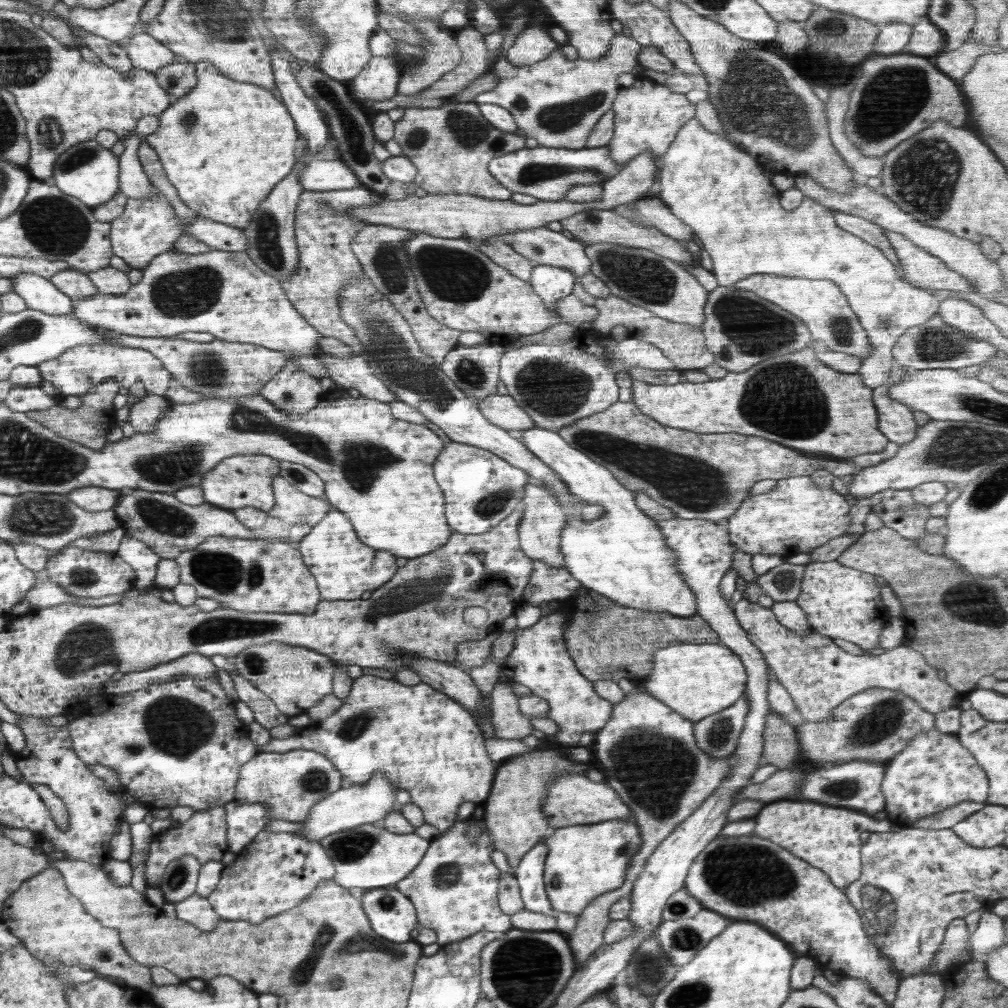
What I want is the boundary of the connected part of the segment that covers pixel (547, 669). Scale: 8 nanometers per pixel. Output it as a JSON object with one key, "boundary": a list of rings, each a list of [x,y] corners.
{"boundary":[[[556,610],[540,618],[530,628],[516,628],[514,650],[507,657],[503,669],[517,684],[529,688],[535,696],[542,698],[549,707],[547,716],[556,722],[558,729],[553,743],[578,746],[583,733],[597,733],[610,721],[613,704],[594,691],[592,682],[578,671],[568,647],[564,643],[564,628],[570,622],[570,613]]]}

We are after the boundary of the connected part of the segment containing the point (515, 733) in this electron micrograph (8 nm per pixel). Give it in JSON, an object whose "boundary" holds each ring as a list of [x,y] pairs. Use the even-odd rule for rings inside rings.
{"boundary":[[[496,684],[492,695],[494,737],[502,740],[522,739],[530,736],[534,728],[529,718],[519,712],[518,698],[509,686]]]}

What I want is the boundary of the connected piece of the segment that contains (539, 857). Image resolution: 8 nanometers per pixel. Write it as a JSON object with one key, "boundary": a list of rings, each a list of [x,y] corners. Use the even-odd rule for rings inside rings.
{"boundary":[[[542,837],[521,858],[514,875],[518,881],[524,908],[544,915],[554,915],[543,879],[544,860],[548,854],[546,840],[548,837]]]}

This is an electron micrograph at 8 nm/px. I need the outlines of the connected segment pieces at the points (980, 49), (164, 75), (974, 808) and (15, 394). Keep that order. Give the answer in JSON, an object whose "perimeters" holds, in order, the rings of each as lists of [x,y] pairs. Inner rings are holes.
{"perimeters":[[[[968,40],[952,52],[936,55],[933,62],[940,72],[959,84],[962,77],[968,74],[968,71],[974,66],[979,56],[998,52],[998,50],[1002,50],[1002,48],[988,46],[988,44],[976,44],[976,42]]],[[[180,57],[170,65],[158,69],[155,76],[160,88],[168,92],[172,102],[188,94],[198,82],[195,63],[182,60]]],[[[962,802],[957,806],[952,806],[946,811],[933,815],[932,817],[925,817],[919,819],[916,823],[908,824],[908,826],[896,826],[892,824],[892,831],[898,830],[898,828],[916,827],[930,830],[940,830],[949,828],[951,829],[958,822],[962,822],[966,818],[969,818],[972,814],[982,810],[988,804],[983,802]]],[[[41,384],[34,386],[12,386],[3,400],[12,412],[25,412],[50,409],[58,404],[59,397],[46,394]]]]}

